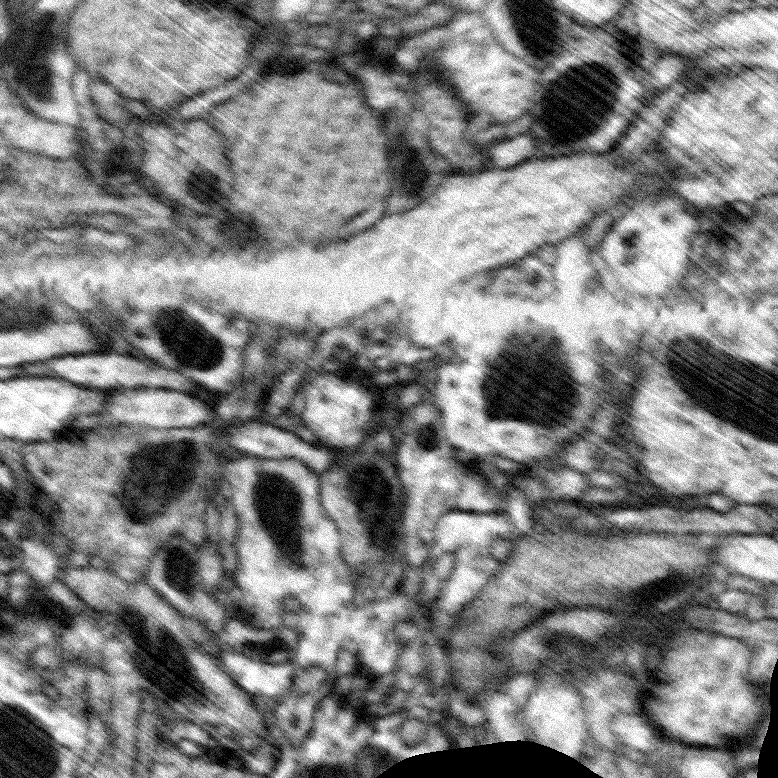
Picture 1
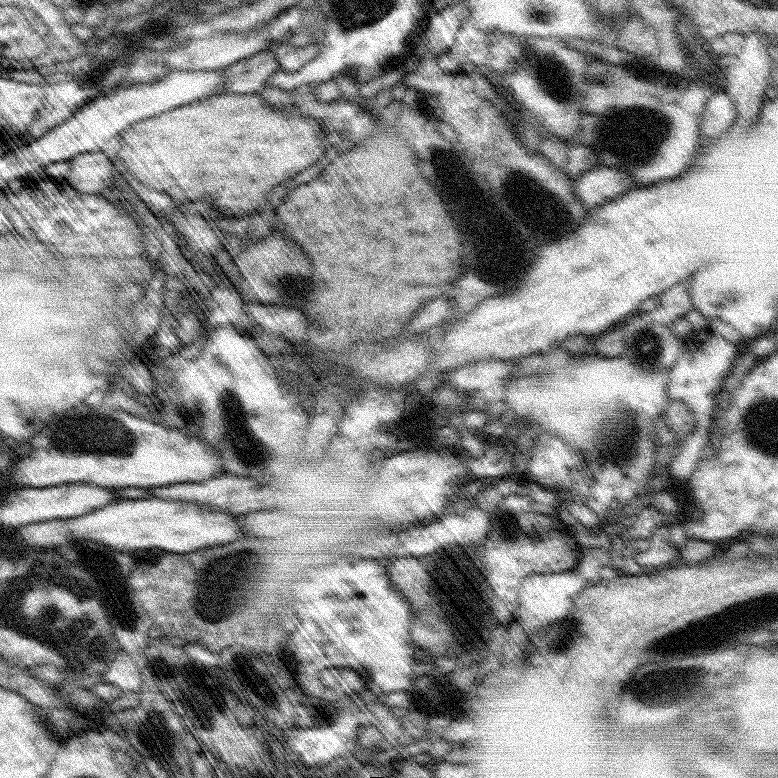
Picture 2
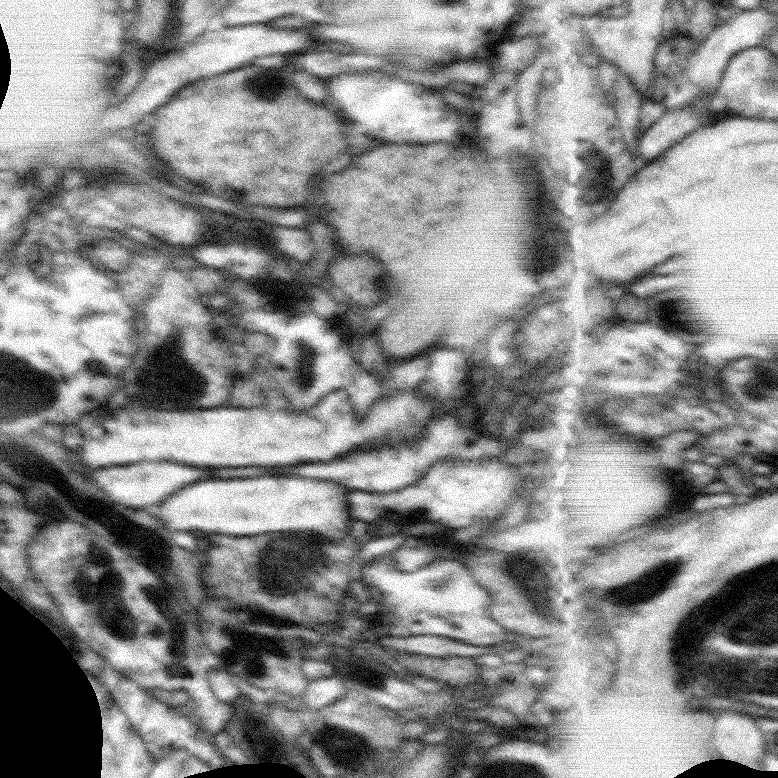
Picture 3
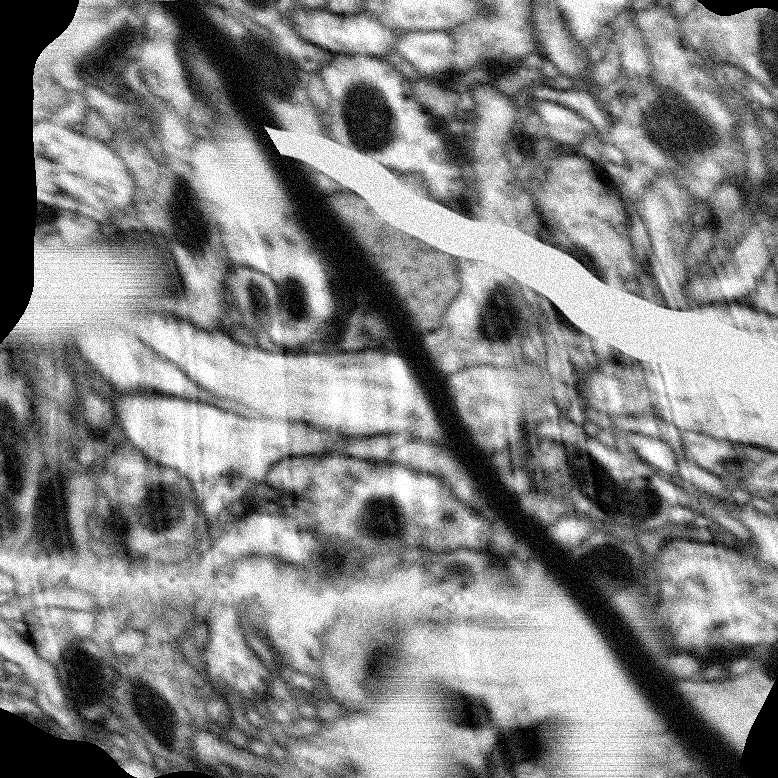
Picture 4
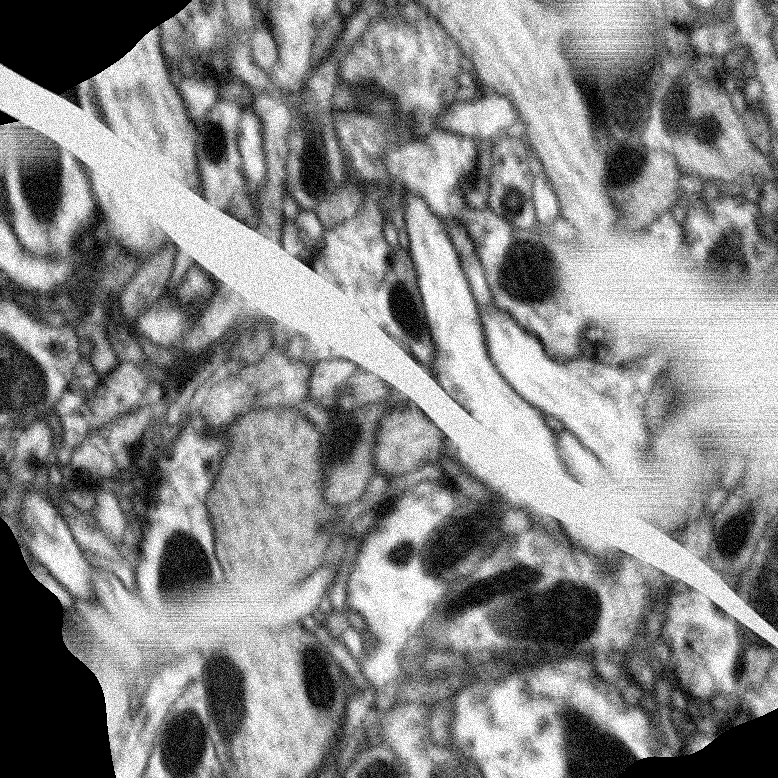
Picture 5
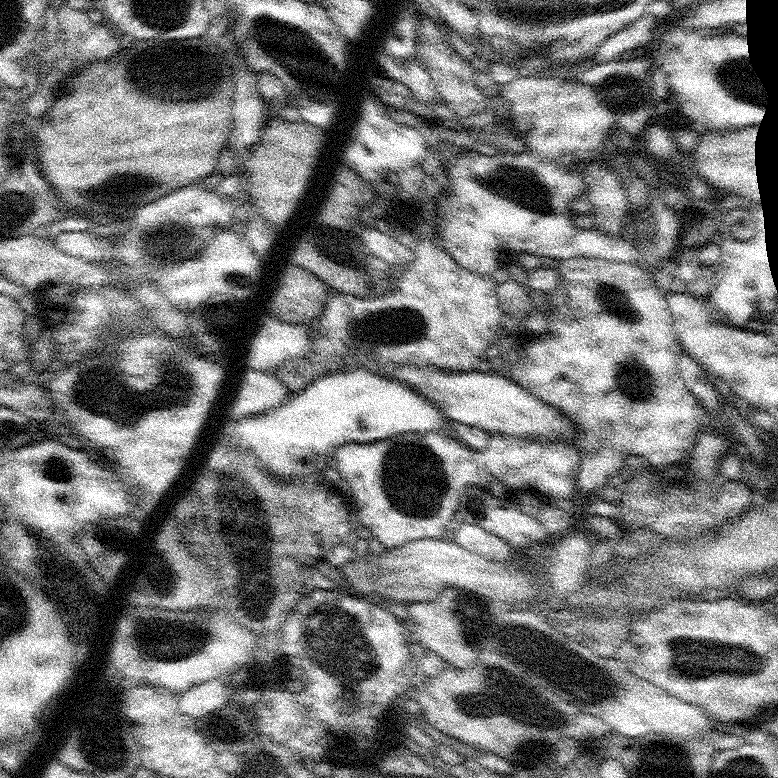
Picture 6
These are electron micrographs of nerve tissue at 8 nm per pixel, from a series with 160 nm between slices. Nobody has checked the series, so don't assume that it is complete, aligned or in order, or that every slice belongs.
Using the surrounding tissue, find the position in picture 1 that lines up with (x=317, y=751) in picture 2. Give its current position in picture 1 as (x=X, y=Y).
(x=272, y=686)

